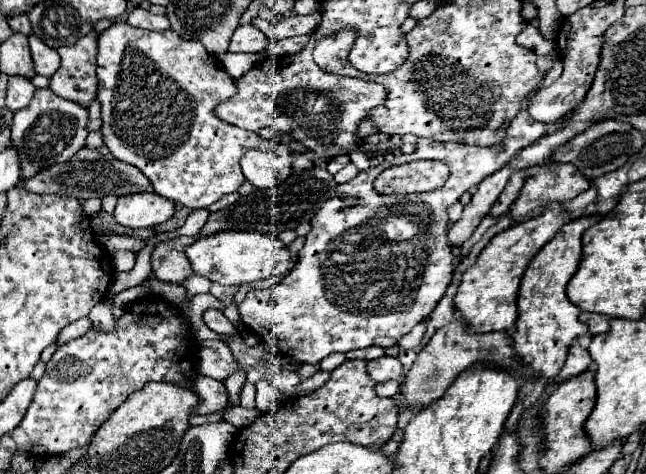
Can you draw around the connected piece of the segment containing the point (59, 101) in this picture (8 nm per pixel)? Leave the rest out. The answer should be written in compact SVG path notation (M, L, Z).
M38 88L32 96L32 102L18 110L12 120L12 146L18 148L20 164L22 164L22 178L30 178L38 170L68 162L78 148L86 144L88 136L88 108L80 106L78 102L64 100L48 88Z

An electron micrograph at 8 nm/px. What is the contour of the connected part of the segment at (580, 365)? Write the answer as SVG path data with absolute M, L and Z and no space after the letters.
M574 342L568 350L568 358L566 358L566 364L564 368L560 370L558 378L556 380L568 380L568 378L574 378L578 374L582 374L584 370L588 370L588 366L592 364L592 358L588 354L588 350L584 350L578 342Z

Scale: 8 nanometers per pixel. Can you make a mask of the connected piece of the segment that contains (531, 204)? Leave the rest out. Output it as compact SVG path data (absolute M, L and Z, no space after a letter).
M548 162L526 178L518 200L510 208L510 214L516 222L520 222L532 214L536 216L546 202L568 202L588 190L588 186L590 180L584 178L576 166L568 162Z

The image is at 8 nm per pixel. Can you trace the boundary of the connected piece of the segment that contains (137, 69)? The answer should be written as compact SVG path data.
M116 22L110 28L106 28L100 34L100 38L98 38L98 100L102 104L102 132L104 132L104 144L106 144L106 148L110 150L110 154L116 160L122 160L126 164L132 164L132 166L140 168L146 174L146 178L152 182L154 190L160 196L170 198L170 200L178 202L180 206L190 208L192 212L194 210L200 210L200 208L208 208L210 204L214 204L216 200L220 200L224 194L230 194L230 192L236 192L238 190L238 186L244 182L244 174L240 170L240 158L242 158L242 154L246 150L250 150L250 148L272 150L276 146L276 142L272 142L272 140L262 140L258 134L248 132L248 130L242 130L242 128L236 128L236 126L232 126L228 122L222 122L220 118L214 116L214 112L212 112L214 106L220 100L226 100L226 98L234 96L234 92L236 92L234 80L220 68L218 60L212 54L208 54L200 42L182 40L172 30L156 32L156 30L144 30L144 28L130 26L128 22Z

